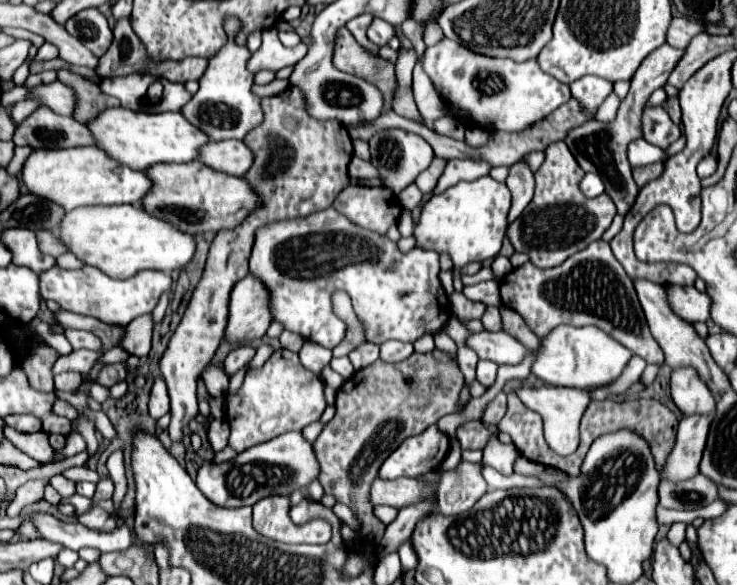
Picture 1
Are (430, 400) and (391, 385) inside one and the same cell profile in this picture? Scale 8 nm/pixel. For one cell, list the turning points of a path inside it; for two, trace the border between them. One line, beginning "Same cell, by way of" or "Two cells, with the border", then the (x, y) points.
Same cell, by way of (410, 392)

